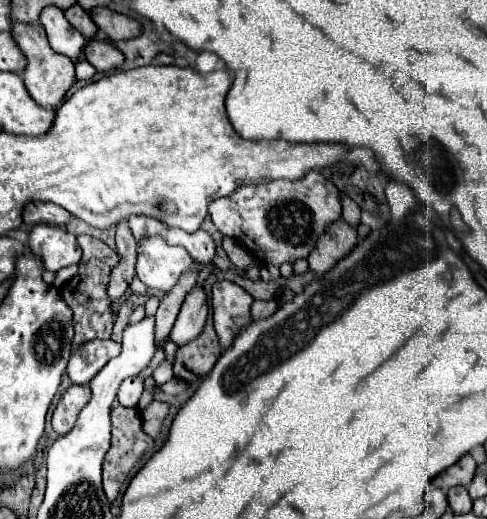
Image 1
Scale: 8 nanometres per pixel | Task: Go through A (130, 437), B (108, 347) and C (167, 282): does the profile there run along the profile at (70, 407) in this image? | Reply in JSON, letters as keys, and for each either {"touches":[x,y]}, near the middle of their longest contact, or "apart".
{"A":"apart","B":{"touches":[79,384]},"C":"apart"}

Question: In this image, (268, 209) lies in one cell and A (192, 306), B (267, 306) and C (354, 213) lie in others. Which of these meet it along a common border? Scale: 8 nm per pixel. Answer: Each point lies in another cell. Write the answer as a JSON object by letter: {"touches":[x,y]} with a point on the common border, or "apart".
{"A":"apart","B":"apart","C":{"touches":[340,204]}}

